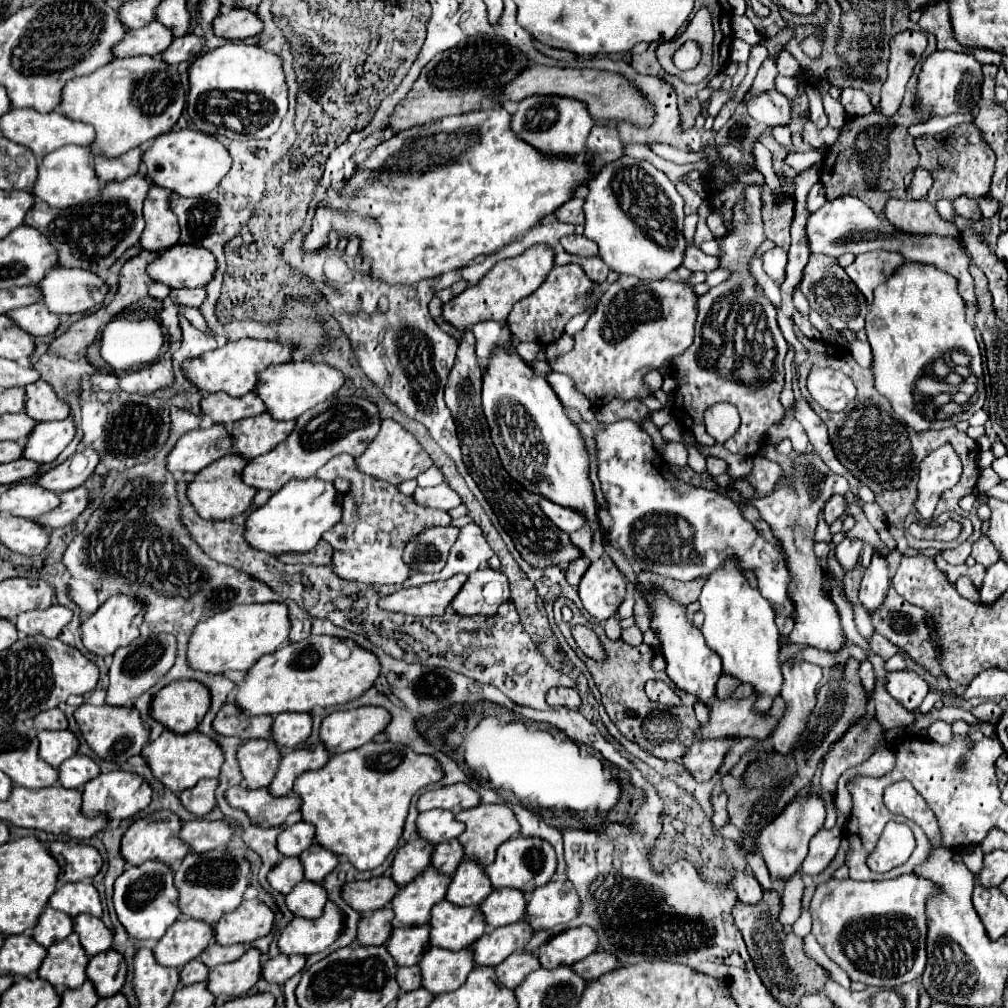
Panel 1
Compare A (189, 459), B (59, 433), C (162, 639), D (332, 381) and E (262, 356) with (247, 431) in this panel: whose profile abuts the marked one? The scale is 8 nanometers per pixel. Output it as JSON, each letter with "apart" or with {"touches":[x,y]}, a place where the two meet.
{"A":{"touches":[232,437]},"B":"apart","C":"apart","D":{"touches":[278,418]},"E":"apart"}

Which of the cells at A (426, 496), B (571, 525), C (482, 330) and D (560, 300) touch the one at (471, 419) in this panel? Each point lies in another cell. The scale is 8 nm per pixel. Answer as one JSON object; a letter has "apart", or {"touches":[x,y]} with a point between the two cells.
{"A":"apart","B":{"touches":[550,518]},"C":{"touches":[474,343]},"D":"apart"}

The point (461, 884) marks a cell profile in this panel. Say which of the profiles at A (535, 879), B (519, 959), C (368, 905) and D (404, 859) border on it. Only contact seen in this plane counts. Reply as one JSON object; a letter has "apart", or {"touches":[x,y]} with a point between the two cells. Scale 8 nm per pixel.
{"A":{"touches":[489,878]},"B":"apart","C":"apart","D":"apart"}

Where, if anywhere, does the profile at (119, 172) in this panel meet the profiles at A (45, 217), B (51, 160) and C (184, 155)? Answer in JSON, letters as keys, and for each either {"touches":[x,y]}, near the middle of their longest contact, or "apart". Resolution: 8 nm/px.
{"A":{"touches":[122,179]},"B":{"touches":[96,171]},"C":{"touches":[142,158]}}

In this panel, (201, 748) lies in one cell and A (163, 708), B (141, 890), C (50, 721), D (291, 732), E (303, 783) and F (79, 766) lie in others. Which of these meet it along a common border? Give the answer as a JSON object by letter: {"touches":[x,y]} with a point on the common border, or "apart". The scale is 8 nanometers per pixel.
{"A":{"touches":[180,732]},"B":"apart","C":"apart","D":"apart","E":"apart","F":"apart"}

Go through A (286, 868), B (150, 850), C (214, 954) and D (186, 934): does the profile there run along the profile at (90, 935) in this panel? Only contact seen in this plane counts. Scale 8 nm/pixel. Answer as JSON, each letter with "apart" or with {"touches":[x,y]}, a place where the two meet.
{"A":"apart","B":"apart","C":"apart","D":"apart"}

